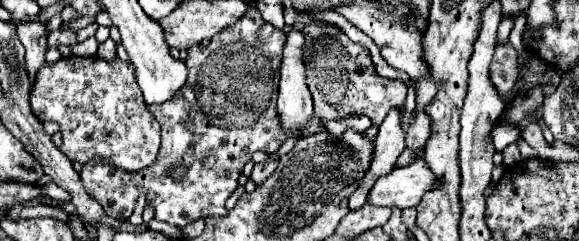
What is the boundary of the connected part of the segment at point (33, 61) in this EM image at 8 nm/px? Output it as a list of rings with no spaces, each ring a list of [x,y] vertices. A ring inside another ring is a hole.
[[[30,20],[30,22],[20,22],[16,26],[18,38],[26,48],[26,70],[30,74],[30,78],[34,80],[36,70],[46,62],[44,54],[46,54],[46,40],[48,40],[48,32],[46,32],[46,24],[38,22],[38,20]]]

